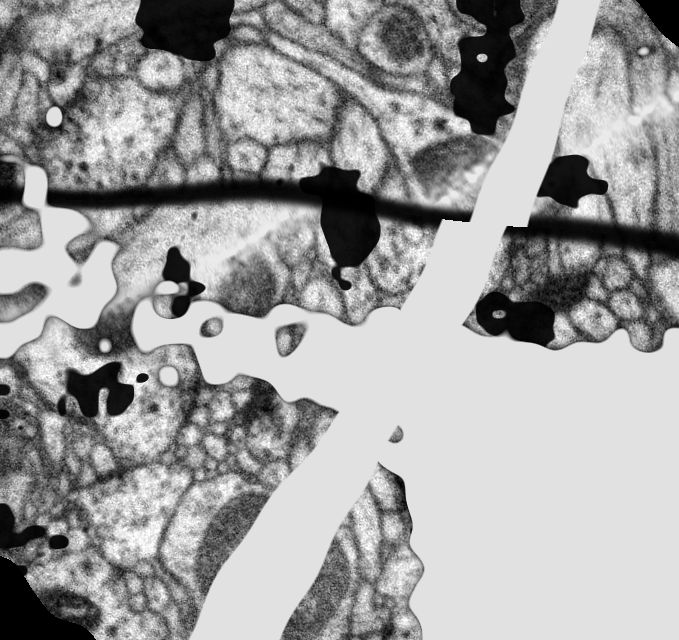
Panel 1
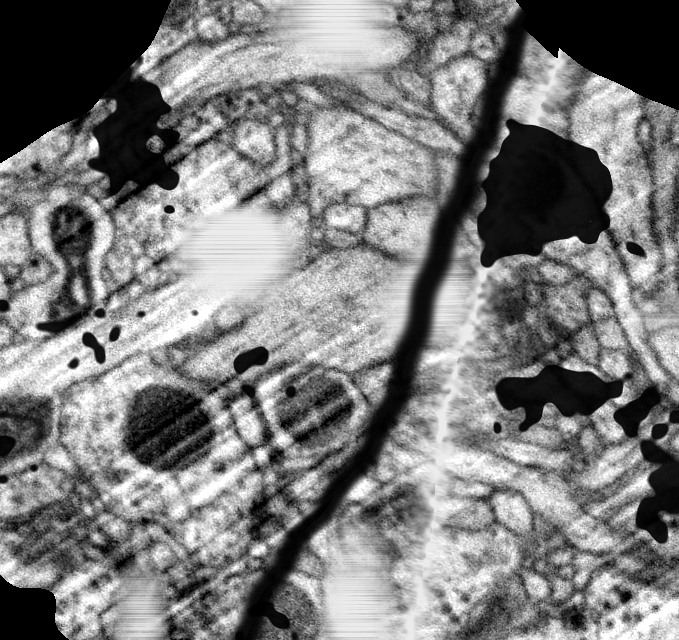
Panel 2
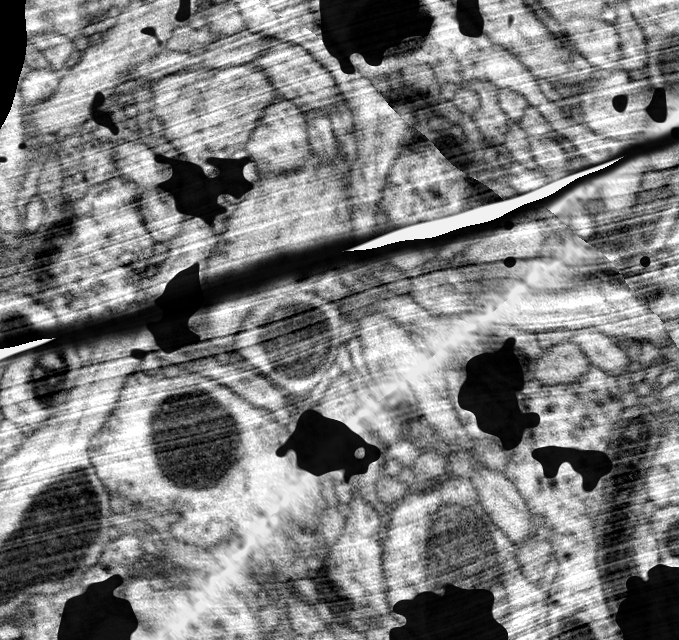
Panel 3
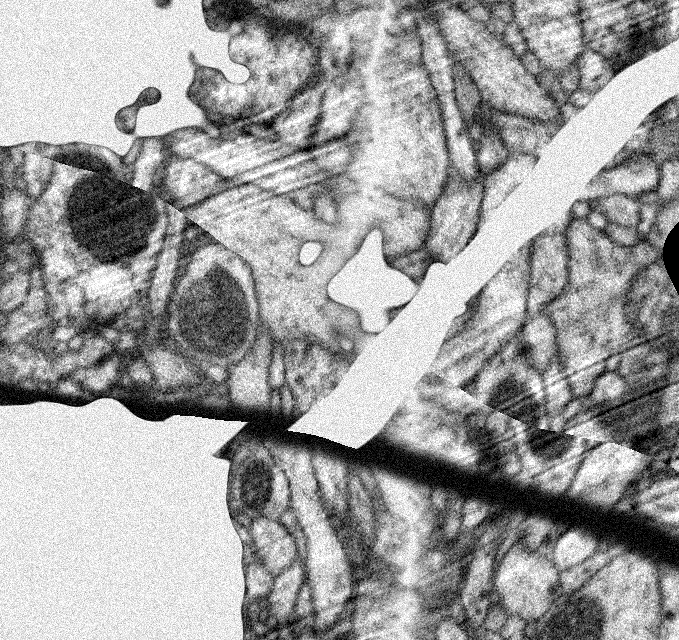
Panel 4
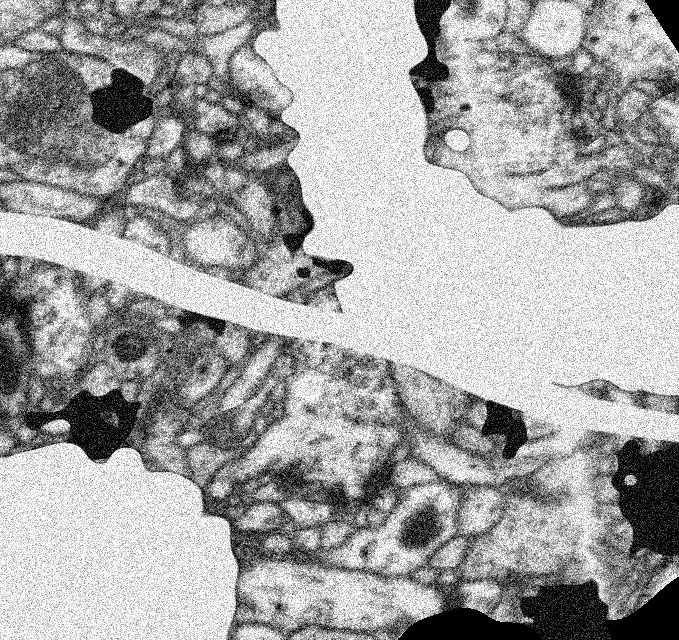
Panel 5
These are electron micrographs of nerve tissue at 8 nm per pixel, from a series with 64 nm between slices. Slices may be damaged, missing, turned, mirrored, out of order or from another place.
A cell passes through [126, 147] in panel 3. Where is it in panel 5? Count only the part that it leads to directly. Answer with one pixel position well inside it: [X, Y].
[568, 202]

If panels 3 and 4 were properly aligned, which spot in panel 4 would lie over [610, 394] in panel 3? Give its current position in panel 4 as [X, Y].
[255, 596]

